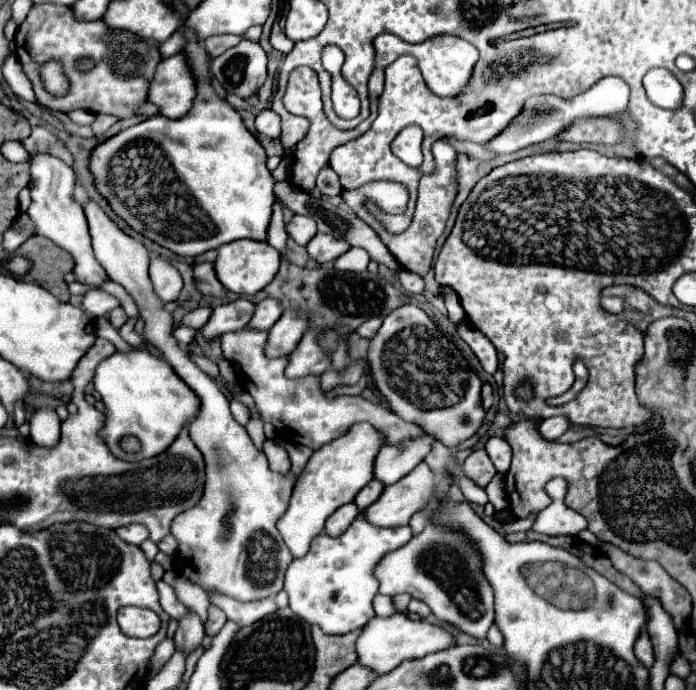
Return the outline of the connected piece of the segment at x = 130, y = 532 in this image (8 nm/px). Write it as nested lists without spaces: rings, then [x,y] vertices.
[[[129,524],[129,526],[117,528],[115,532],[117,532],[117,536],[119,536],[123,542],[127,542],[127,544],[135,544],[135,546],[139,546],[143,540],[149,538],[147,528],[141,526],[141,524]]]

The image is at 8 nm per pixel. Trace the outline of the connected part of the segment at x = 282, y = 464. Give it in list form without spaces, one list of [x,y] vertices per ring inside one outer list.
[[[267,438],[265,444],[263,444],[263,452],[269,458],[271,470],[275,470],[275,472],[289,472],[291,460],[289,460],[287,450],[281,444],[277,444],[273,438]]]

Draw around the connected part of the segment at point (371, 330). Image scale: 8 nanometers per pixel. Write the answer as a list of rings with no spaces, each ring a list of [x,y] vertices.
[[[373,316],[373,318],[369,318],[369,320],[365,320],[355,332],[359,334],[359,336],[363,336],[363,338],[373,338],[375,334],[377,334],[377,328],[381,326],[381,318],[379,316]]]

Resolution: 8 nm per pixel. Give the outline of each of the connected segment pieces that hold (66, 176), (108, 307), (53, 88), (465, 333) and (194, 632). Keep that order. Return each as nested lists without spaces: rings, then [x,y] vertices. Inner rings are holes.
[[[37,154],[31,156],[31,206],[27,210],[33,226],[35,226],[35,234],[45,236],[49,240],[53,240],[57,246],[69,250],[69,254],[75,260],[75,280],[81,284],[103,284],[109,282],[109,276],[105,272],[105,268],[95,260],[93,256],[93,248],[91,248],[91,236],[89,236],[89,228],[87,228],[87,220],[85,214],[79,206],[79,202],[75,202],[75,198],[71,198],[71,190],[75,186],[75,176],[71,166],[67,166],[63,160],[49,156],[49,154]]]
[[[91,288],[91,290],[85,292],[85,296],[83,296],[83,308],[85,308],[89,314],[93,314],[95,318],[109,314],[109,312],[111,312],[113,308],[117,308],[117,306],[119,306],[119,300],[113,298],[111,294],[107,294],[107,292],[101,290],[101,288]]]
[[[57,62],[45,64],[45,68],[41,70],[41,74],[43,74],[43,84],[45,84],[45,88],[47,88],[49,92],[53,92],[55,96],[57,96],[57,94],[63,96],[65,90],[69,88],[69,84],[67,84],[63,72],[61,72],[61,66],[59,66]]]
[[[461,322],[457,326],[457,332],[471,346],[471,350],[479,358],[483,370],[489,372],[489,374],[493,374],[499,368],[499,358],[497,358],[495,346],[489,342],[489,338],[485,338],[485,334],[481,334],[479,330],[471,328],[467,322]]]
[[[189,612],[189,616],[185,616],[185,620],[179,620],[179,628],[177,628],[173,640],[175,640],[175,648],[189,656],[191,652],[195,652],[201,646],[203,638],[205,638],[203,622],[199,620],[199,616],[195,612]]]

